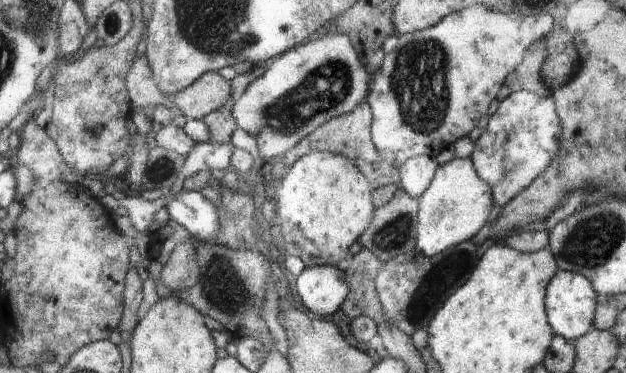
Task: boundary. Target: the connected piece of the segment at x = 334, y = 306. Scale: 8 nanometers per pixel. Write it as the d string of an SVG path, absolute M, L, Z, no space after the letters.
M334 266L305 267L296 287L307 312L325 317L339 310L350 289L345 276L344 271Z

